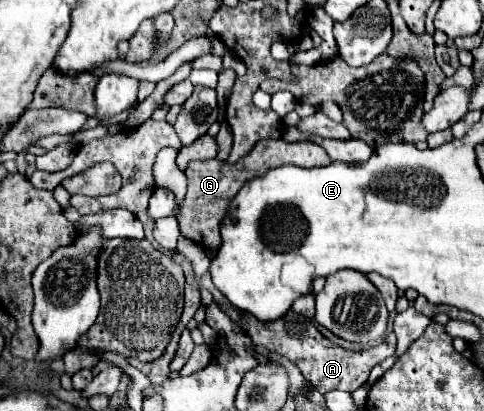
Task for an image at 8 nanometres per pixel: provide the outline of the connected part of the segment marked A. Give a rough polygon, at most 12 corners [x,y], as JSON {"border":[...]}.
{"border":[[245,314],[255,346],[293,360],[321,394],[357,390],[395,354],[345,350],[303,316]]}

